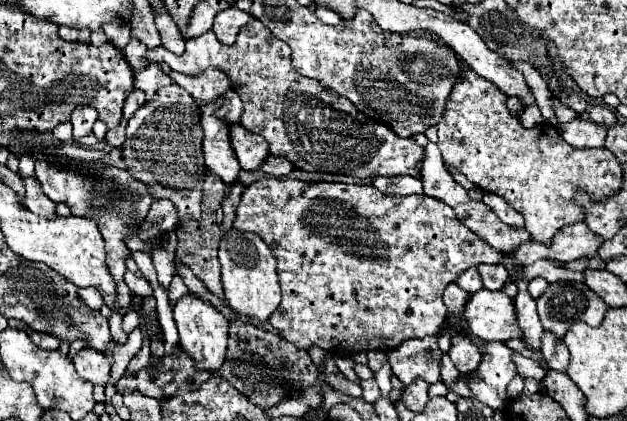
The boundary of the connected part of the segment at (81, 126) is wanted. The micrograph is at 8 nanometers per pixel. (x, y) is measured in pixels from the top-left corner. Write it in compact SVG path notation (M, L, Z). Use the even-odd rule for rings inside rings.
M84 106L84 108L76 108L72 112L72 126L74 126L74 138L80 138L80 136L88 136L92 134L92 126L94 122L98 120L98 112L92 108L92 106Z

